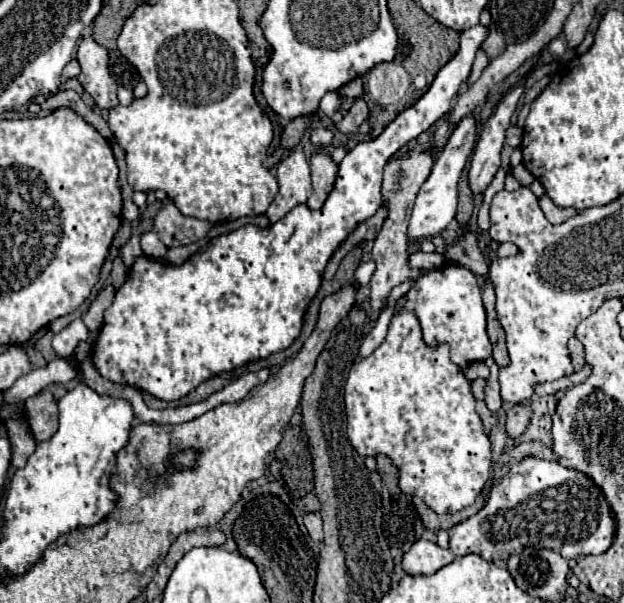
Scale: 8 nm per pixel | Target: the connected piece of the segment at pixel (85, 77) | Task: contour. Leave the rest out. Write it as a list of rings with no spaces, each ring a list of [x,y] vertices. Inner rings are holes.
[[[83,37],[77,47],[77,61],[81,65],[79,81],[85,91],[93,97],[99,109],[111,109],[119,105],[117,83],[109,73],[109,53],[103,45],[95,43],[93,37]]]

